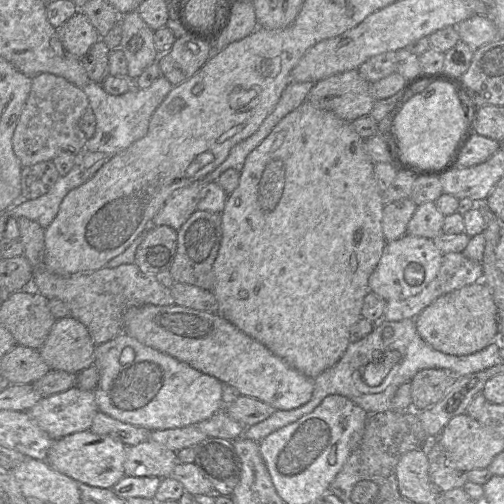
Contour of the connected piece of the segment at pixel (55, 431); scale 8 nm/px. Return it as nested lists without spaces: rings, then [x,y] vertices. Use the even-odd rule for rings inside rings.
[[[73,386],[43,397],[27,412],[51,439],[56,440],[89,430],[99,409],[93,390]]]

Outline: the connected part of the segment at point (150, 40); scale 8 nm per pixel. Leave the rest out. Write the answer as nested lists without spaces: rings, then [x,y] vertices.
[[[138,11],[121,16],[122,40],[120,49],[125,54],[127,76],[136,80],[156,59],[158,52],[154,45],[154,32],[141,18]]]

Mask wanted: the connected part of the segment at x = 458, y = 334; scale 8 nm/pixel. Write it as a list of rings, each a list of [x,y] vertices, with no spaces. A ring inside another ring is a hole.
[[[482,281],[445,294],[415,317],[419,336],[433,349],[449,355],[468,355],[499,339],[498,309]]]

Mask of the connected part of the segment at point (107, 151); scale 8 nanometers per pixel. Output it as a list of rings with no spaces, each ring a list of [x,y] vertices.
[[[161,75],[146,89],[136,86],[124,94],[111,95],[104,90],[101,83],[90,81],[81,89],[85,92],[96,118],[95,133],[75,154],[72,169],[66,175],[59,176],[46,194],[31,200],[20,199],[2,213],[8,213],[14,218],[28,218],[40,224],[44,229],[48,227],[56,217],[64,197],[72,189],[87,182],[111,158],[145,136],[153,113],[172,88],[173,85]]]

